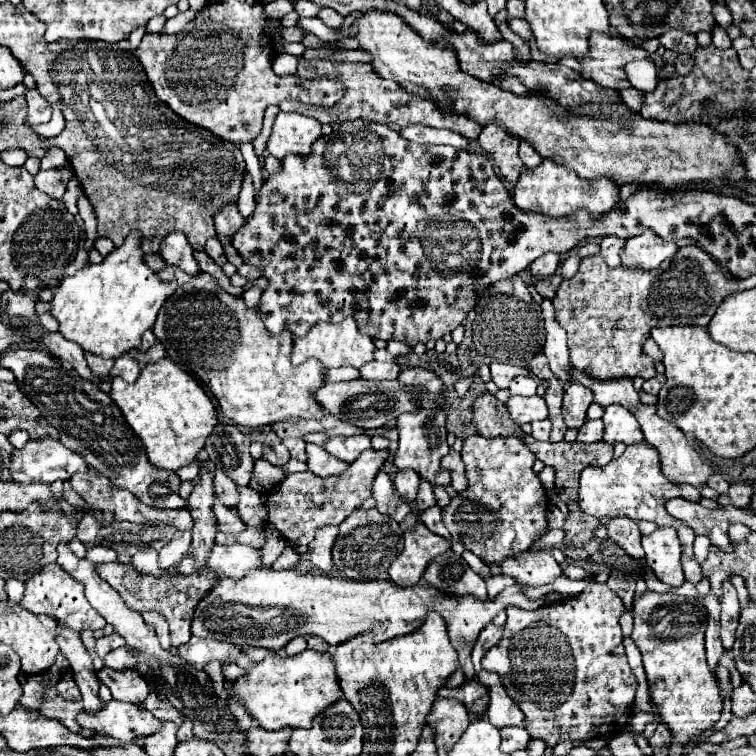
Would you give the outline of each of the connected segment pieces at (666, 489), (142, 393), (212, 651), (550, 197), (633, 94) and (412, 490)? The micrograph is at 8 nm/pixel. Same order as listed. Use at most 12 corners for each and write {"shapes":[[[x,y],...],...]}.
{"shapes":[[[646,441],[580,475],[578,503],[594,517],[632,517],[676,527],[686,581],[702,569],[694,531],[664,501],[699,502],[676,487]],[[170,359],[112,401],[154,467],[196,461],[218,419],[194,377]],[[190,637],[178,647],[196,669],[210,661],[236,663],[242,647],[216,639]],[[544,159],[524,169],[516,207],[552,219],[618,203],[610,179],[584,181]],[[634,87],[618,91],[622,101],[638,111],[642,107],[642,91]],[[404,469],[394,487],[404,501],[416,499],[420,475]]]}

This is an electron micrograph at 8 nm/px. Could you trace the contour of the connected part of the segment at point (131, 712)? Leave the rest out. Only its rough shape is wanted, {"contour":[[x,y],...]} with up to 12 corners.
{"contour":[[116,699],[96,713],[82,709],[80,727],[120,743],[152,735],[160,721]]}

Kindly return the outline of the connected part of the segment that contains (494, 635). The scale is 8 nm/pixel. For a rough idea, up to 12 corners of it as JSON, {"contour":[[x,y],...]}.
{"contour":[[488,625],[480,631],[472,649],[476,673],[484,655],[500,637],[502,627]]}

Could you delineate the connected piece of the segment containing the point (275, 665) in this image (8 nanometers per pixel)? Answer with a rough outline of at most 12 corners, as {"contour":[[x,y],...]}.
{"contour":[[268,655],[230,695],[268,731],[340,701],[330,655]]}

